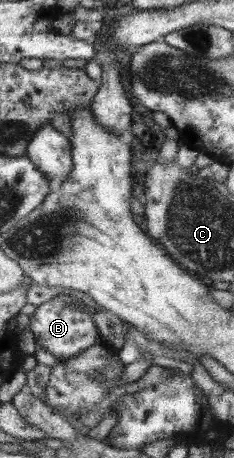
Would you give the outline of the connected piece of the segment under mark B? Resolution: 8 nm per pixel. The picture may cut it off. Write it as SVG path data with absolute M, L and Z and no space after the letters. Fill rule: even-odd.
M56 295L54 299L46 301L46 303L42 303L36 308L34 314L28 317L28 326L34 334L36 345L50 351L56 359L64 360L68 357L77 356L80 352L99 343L101 335L98 333L92 315L91 308L83 303L74 302L71 295Z

